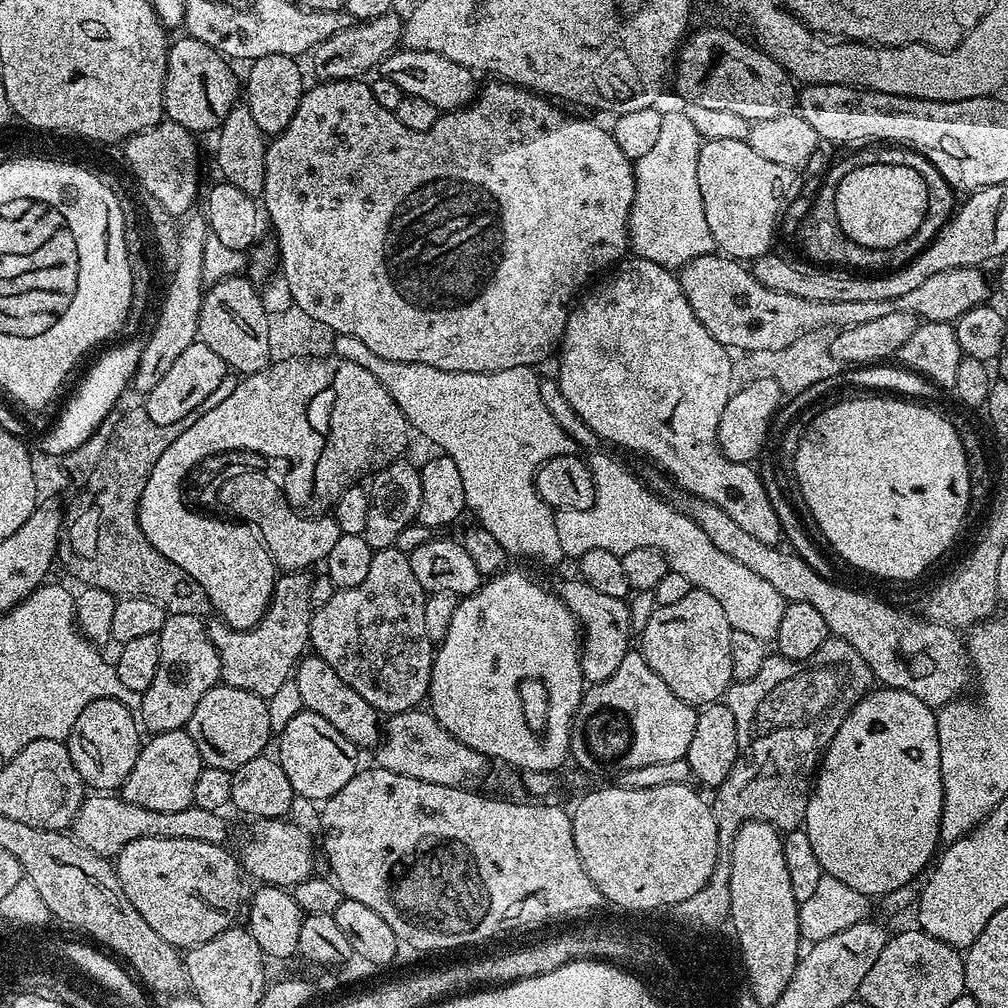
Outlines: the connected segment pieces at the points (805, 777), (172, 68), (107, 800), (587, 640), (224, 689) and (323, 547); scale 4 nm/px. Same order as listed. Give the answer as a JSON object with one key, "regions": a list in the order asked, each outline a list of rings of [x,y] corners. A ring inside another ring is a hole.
{"regions":[[[[830,638],[805,660],[791,660],[779,654],[768,654],[758,674],[745,681],[736,680],[728,687],[726,703],[738,726],[738,758],[730,774],[711,797],[712,813],[718,826],[721,845],[731,845],[736,832],[747,820],[764,820],[781,830],[796,830],[803,825],[808,797],[814,777],[828,743],[838,734],[838,726],[848,712],[873,687],[870,666],[850,646],[850,642]]],[[[187,34],[181,40],[173,39],[168,45],[166,82],[164,83],[164,114],[178,126],[186,126],[194,134],[215,133],[226,114],[236,107],[242,88],[236,85],[233,65],[218,50],[198,42]]],[[[92,794],[85,799],[70,828],[82,846],[99,856],[115,858],[138,838],[190,838],[198,842],[224,844],[228,836],[228,824],[224,818],[219,812],[195,806],[186,810],[146,810],[146,806],[138,806],[116,794]]],[[[573,578],[564,580],[554,588],[560,601],[576,615],[576,622],[582,629],[582,647],[580,649],[580,665],[584,679],[589,685],[606,682],[622,658],[630,651],[628,639],[633,639],[634,631],[631,622],[631,610],[624,600],[610,598],[610,594],[602,594],[602,590],[594,590],[585,580]]],[[[219,683],[211,688],[202,702],[194,709],[194,714],[190,714],[190,722],[186,726],[190,738],[194,738],[194,746],[198,746],[198,754],[201,761],[209,768],[221,768],[227,772],[235,772],[238,766],[243,766],[245,762],[250,762],[250,758],[258,758],[265,755],[268,739],[274,736],[272,723],[270,722],[270,710],[265,697],[258,694],[250,694],[250,690],[238,690],[234,686],[226,683]]],[[[269,474],[240,475],[232,485],[232,501],[236,516],[252,525],[260,533],[272,560],[281,573],[312,570],[315,564],[323,565],[328,559],[330,549],[338,542],[340,527],[335,518],[320,514],[313,518],[297,512],[285,496],[279,479],[272,480]]]]}

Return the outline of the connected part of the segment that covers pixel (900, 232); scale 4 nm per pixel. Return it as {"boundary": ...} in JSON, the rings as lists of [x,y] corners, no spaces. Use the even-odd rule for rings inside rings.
{"boundary":[[[860,168],[836,184],[838,222],[843,231],[852,232],[852,237],[864,240],[864,244],[896,244],[896,240],[904,240],[904,236],[920,224],[920,216],[927,213],[926,184],[920,184],[920,176],[908,172],[908,168]]]}

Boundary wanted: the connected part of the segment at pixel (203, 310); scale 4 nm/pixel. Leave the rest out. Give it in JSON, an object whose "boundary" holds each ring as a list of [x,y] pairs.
{"boundary":[[[228,276],[205,291],[198,318],[198,340],[210,346],[233,373],[249,376],[273,363],[273,359],[267,325],[269,309],[264,309],[264,300],[256,293],[257,285],[244,276]]]}

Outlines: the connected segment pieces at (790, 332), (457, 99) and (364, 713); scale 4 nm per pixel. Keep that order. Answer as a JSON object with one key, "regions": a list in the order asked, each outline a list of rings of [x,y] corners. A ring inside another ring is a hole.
{"regions":[[[[709,254],[694,258],[689,264],[679,269],[678,279],[684,294],[690,302],[690,310],[710,330],[710,334],[725,348],[737,347],[742,351],[754,350],[782,350],[790,346],[798,338],[810,331],[822,330],[830,327],[835,330],[862,326],[862,322],[874,322],[874,318],[882,318],[882,314],[890,314],[892,311],[909,312],[921,321],[943,320],[954,322],[960,316],[964,316],[973,308],[985,303],[988,297],[988,280],[983,276],[979,267],[955,268],[946,270],[942,274],[930,274],[926,282],[921,282],[915,290],[902,294],[897,300],[883,300],[882,302],[810,302],[806,298],[794,298],[794,294],[778,294],[778,290],[770,290],[770,286],[762,286],[752,277],[751,271],[741,261],[733,260],[731,256],[723,254]]],[[[401,47],[384,57],[378,65],[378,72],[400,87],[403,95],[426,98],[426,102],[441,110],[463,108],[478,96],[477,77],[471,68],[458,62],[450,62],[450,58],[442,58],[442,54],[434,54],[430,50],[410,50]]],[[[308,654],[301,659],[296,666],[294,682],[298,686],[298,694],[302,694],[302,702],[305,709],[314,714],[322,714],[334,730],[339,730],[341,734],[350,738],[354,746],[361,750],[375,749],[382,739],[382,716],[377,712],[358,690],[350,690],[342,678],[325,662],[320,656]]]]}

